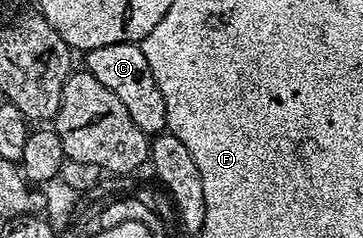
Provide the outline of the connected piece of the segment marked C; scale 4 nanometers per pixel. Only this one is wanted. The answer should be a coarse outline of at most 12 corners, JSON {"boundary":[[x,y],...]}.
{"boundary":[[140,43],[87,52],[86,70],[155,137],[166,101]]}

